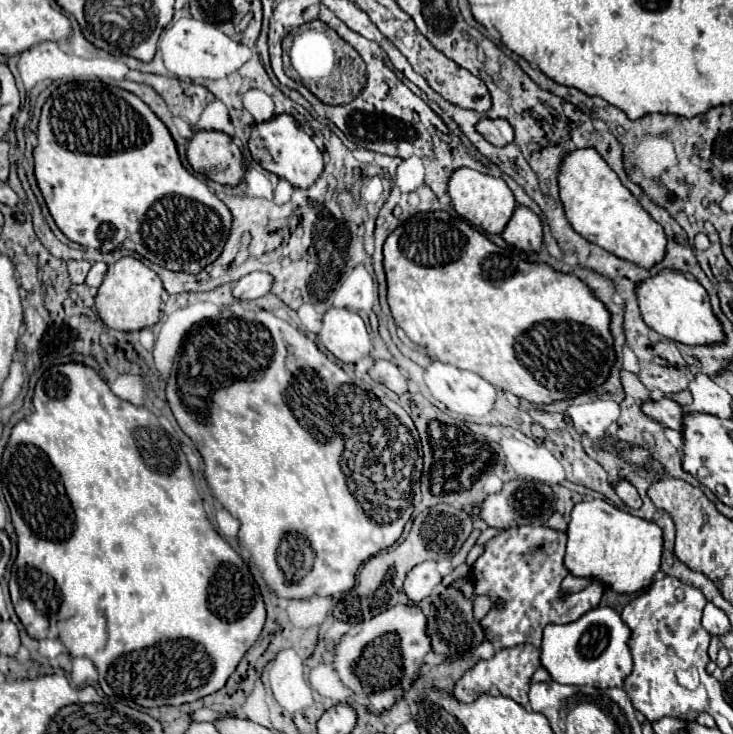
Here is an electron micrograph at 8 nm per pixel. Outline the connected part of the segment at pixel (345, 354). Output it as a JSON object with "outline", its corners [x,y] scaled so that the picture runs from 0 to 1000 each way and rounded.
{"outline":[[[475,421],[445,424],[434,465],[467,495],[486,495],[508,475],[494,432]]]}

